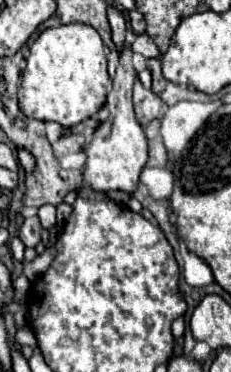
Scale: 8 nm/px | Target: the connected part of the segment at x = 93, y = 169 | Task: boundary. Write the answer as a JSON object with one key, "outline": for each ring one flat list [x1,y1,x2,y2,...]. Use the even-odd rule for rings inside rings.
{"outline":[[124,45,120,51,120,65,116,69,116,85,110,93,108,109,110,117,94,131,92,141,84,145,86,153,86,165,84,165,84,183,90,185,94,191,126,191,134,193,138,187,138,177,140,171,144,169,148,161,148,149,146,149,146,135,142,127,138,125,134,117,134,107,132,107,132,83,134,83,134,67,130,63,132,59,132,49,130,45],[126,61,126,63,124,63]]}

